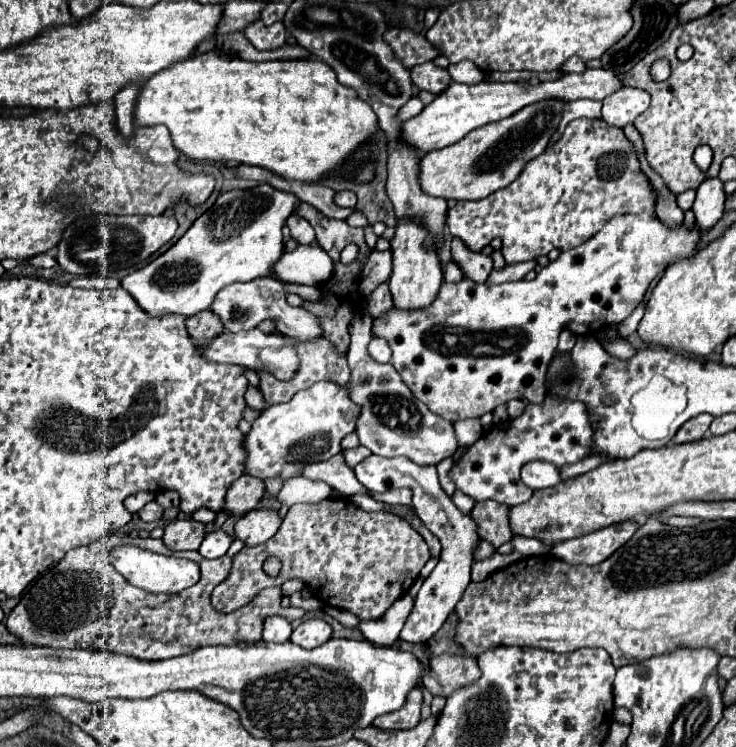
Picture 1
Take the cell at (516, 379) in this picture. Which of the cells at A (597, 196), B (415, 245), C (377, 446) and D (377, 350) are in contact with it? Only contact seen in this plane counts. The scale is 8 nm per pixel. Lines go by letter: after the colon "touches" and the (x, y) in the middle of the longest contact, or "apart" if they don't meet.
A: touches (606, 223)
B: touches (422, 307)
C: touches (416, 397)
D: touches (387, 343)

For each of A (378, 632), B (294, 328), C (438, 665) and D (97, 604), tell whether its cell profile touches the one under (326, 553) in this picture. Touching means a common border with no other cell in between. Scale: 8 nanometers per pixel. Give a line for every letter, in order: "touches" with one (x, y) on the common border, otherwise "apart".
A: touches (387, 609)
B: apart
C: apart
D: touches (238, 607)

